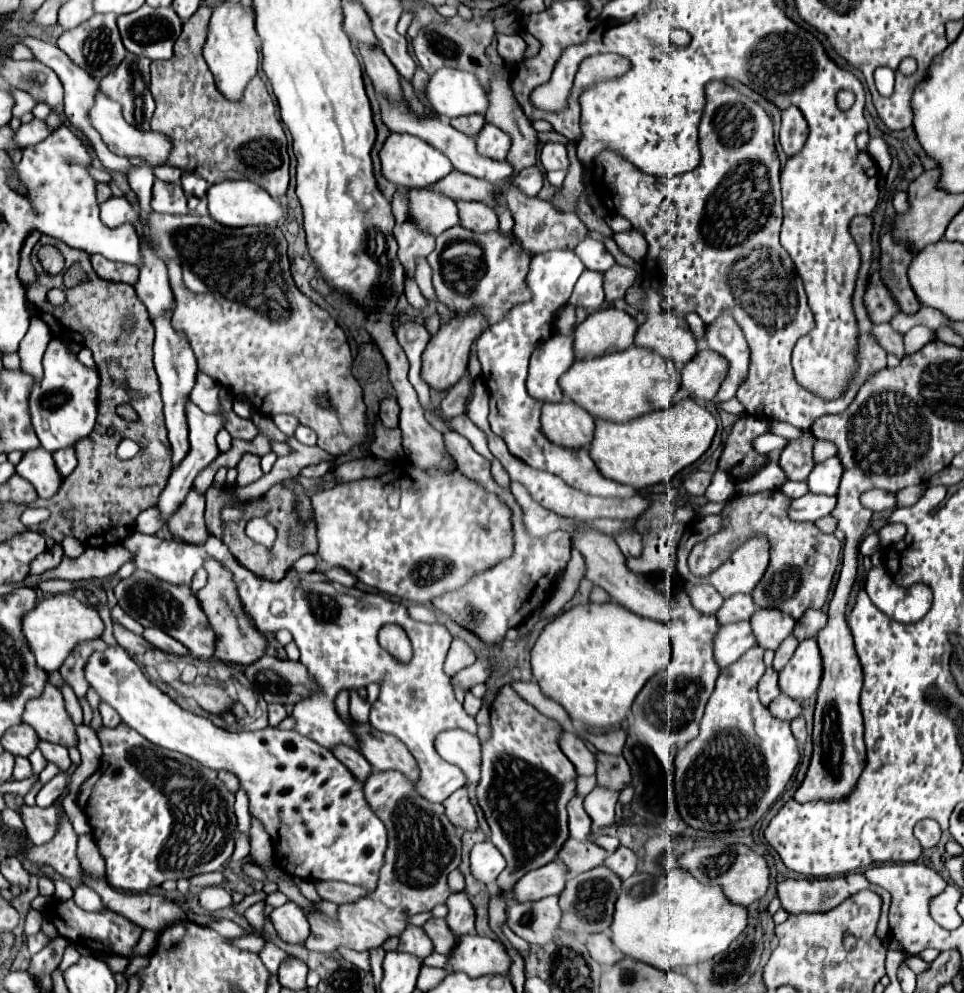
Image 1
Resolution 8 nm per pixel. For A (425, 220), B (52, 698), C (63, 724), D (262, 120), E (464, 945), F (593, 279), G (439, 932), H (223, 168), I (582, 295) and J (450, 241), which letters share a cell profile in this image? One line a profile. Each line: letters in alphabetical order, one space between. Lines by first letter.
A
B C
D H
E
F I
G
J

